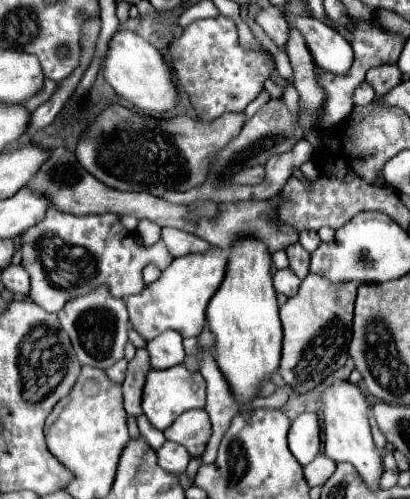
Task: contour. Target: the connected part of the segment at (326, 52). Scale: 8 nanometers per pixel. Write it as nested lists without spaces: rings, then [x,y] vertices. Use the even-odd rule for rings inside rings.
[[[313,16],[311,18],[299,18],[299,22],[291,22],[291,26],[295,26],[299,32],[303,32],[303,38],[307,38],[307,48],[311,50],[317,66],[321,66],[323,70],[331,70],[333,74],[345,74],[351,68],[353,48],[335,28],[319,22]]]

